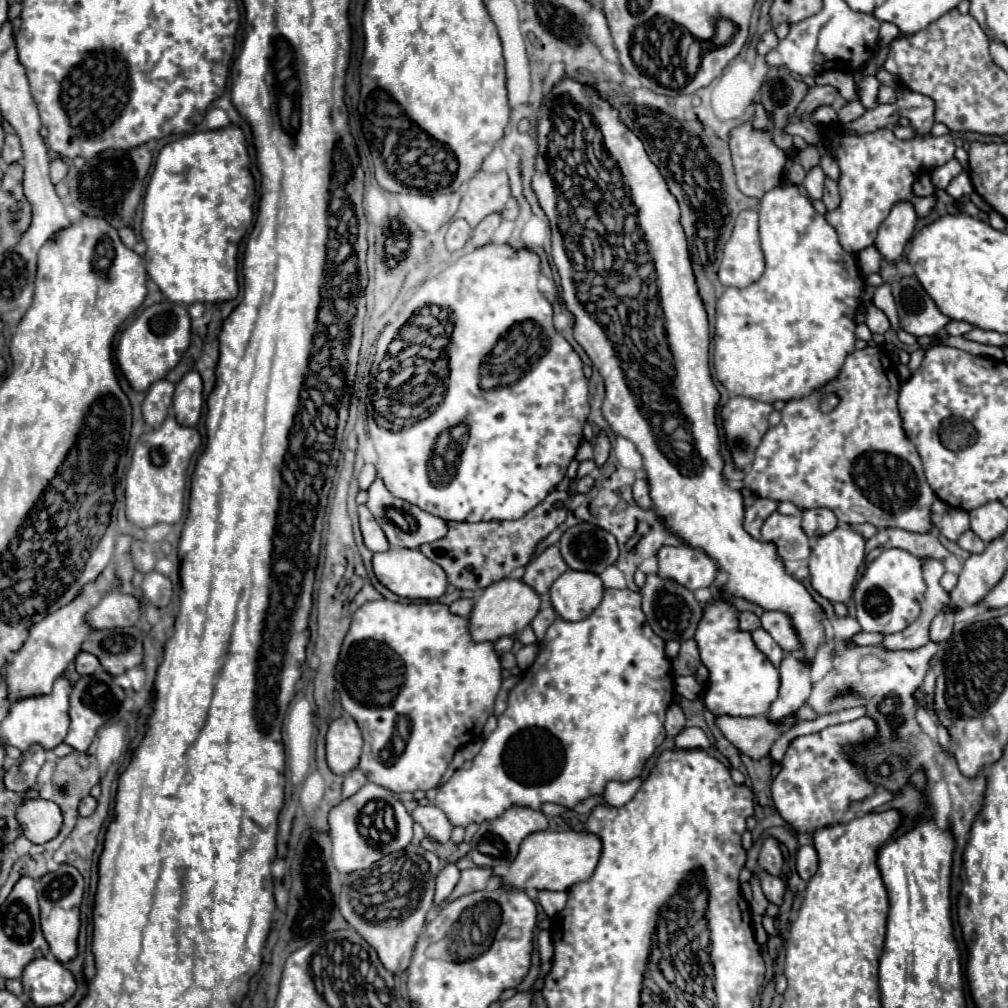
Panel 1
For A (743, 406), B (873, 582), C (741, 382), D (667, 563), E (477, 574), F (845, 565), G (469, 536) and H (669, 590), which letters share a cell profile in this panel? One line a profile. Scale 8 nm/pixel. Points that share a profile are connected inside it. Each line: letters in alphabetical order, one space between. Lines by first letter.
A
B
C
D
E G
F
H

